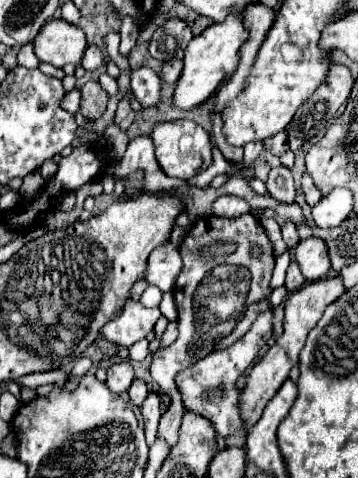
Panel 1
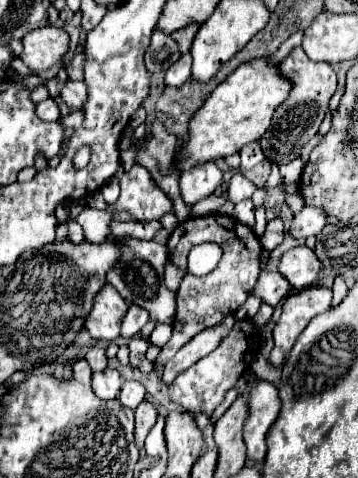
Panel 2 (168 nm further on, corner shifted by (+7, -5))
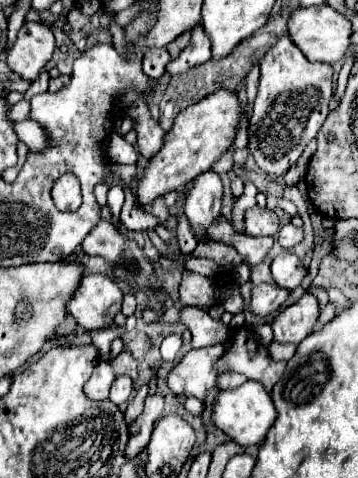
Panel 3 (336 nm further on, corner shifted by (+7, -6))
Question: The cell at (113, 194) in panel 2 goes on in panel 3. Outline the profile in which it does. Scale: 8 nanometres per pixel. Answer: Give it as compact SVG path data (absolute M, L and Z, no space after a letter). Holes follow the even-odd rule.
M113 186L107 194L107 206L113 210L115 218L119 218L121 206L123 206L123 188L121 186Z

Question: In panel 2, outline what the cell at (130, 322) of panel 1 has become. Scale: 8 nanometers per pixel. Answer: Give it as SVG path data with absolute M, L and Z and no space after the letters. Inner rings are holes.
M105 283L105 287L95 295L93 307L85 317L85 329L93 339L113 341L119 337L121 323L127 313L127 303L117 295L117 289Z

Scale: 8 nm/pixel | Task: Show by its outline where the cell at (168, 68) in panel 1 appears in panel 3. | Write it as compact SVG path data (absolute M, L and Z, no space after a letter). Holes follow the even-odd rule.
M201 24L197 28L191 30L193 36L191 36L191 42L189 46L179 54L177 60L173 60L169 66L167 66L167 74L169 76L177 76L177 74L183 74L195 66L201 66L209 60L209 42L205 40L205 34L201 32Z

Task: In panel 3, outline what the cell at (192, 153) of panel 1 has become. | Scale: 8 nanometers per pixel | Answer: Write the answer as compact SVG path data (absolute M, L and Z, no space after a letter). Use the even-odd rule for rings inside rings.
M203 172L191 182L185 198L185 214L197 238L205 240L207 226L221 214L221 200L223 182L217 172Z

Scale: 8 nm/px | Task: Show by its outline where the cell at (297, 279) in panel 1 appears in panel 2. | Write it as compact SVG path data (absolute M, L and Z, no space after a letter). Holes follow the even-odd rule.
M261 271L257 279L257 287L253 287L253 295L257 295L263 303L275 307L281 299L285 299L291 293L289 281L281 273L271 273L271 271Z

